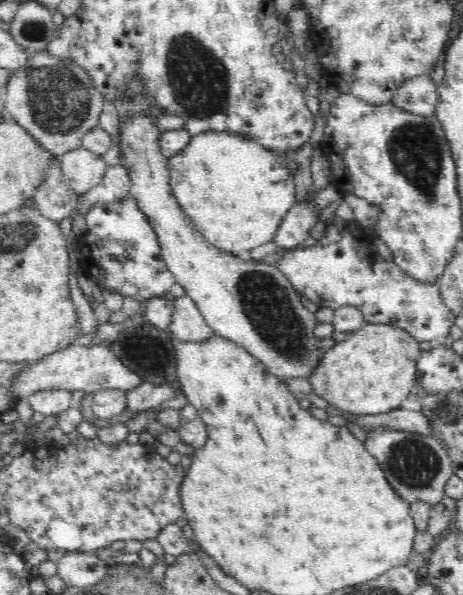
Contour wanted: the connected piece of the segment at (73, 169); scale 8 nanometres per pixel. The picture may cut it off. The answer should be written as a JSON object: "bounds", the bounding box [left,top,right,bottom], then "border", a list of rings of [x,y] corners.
{"bounds":[59,146,107,197],"border":[[[82,146],[59,158],[64,182],[78,197],[88,194],[99,185],[106,173],[107,165],[102,156],[94,155]]]}

